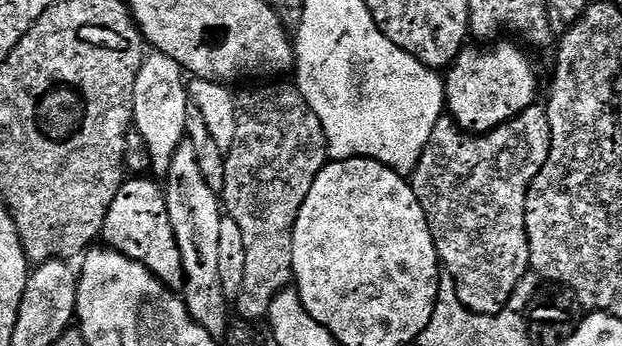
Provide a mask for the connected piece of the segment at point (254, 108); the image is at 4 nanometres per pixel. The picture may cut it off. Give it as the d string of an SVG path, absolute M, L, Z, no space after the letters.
M283 81L272 82L275 83L272 87L255 87L252 91L238 92L235 100L237 133L233 137L233 145L225 152L225 181L221 192L221 203L229 218L237 221L237 226L241 229L241 238L245 241L245 281L241 285L237 298L234 300L233 307L234 310L235 307L239 310L236 311L238 318L248 321L256 321L255 319L266 320L270 316L271 306L277 293L286 290L292 282L291 266L293 265L293 229L295 228L295 222L301 213L301 205L305 205L305 197L309 197L309 189L313 189L313 181L317 181L321 169L326 167L329 162L325 129L321 125L317 113L313 113L313 109L305 101L302 93L299 92L298 86L291 84L290 87L287 83L279 82Z

